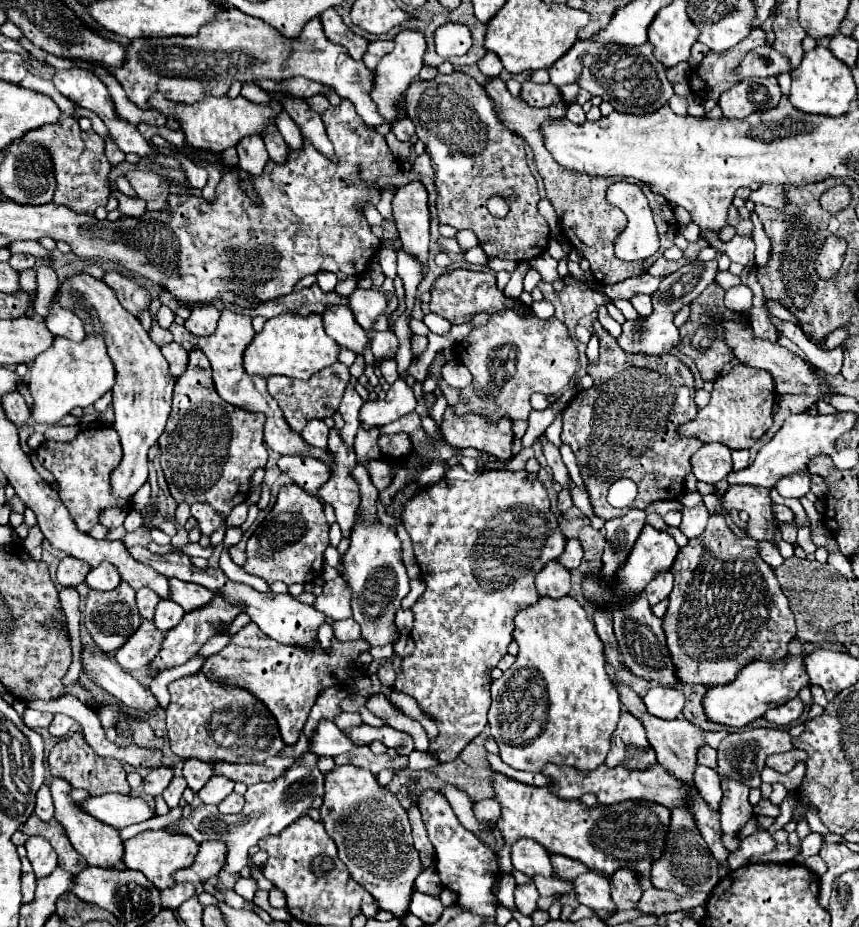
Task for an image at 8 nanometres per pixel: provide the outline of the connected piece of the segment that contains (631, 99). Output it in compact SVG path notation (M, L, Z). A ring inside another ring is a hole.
M651 43L639 47L607 47L607 51L599 55L599 59L595 59L595 55L583 55L583 71L577 79L577 85L591 95L599 95L603 101L609 101L615 111L633 115L653 113L663 107L673 95L665 67L653 57Z

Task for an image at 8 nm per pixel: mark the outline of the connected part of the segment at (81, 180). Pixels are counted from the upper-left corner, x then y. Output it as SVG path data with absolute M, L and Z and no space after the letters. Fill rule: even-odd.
M59 119L59 123L29 131L23 139L43 145L51 153L57 177L57 197L53 197L53 201L57 205L65 205L77 213L91 215L97 207L107 205L111 193L107 185L107 173L111 171L111 165L103 153L103 139L95 131L81 131L77 119Z

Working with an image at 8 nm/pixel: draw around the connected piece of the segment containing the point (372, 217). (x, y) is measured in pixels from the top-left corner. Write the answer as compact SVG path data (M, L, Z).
M363 203L361 211L363 211L363 215L365 215L365 219L367 219L367 223L369 223L369 225L381 225L381 223L383 223L383 221L381 221L383 217L379 215L379 211L377 211L373 205Z

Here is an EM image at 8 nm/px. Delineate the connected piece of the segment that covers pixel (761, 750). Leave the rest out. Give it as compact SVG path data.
M751 729L751 731L731 731L723 743L717 747L717 773L719 777L735 779L747 787L759 787L759 775L765 767L765 759L775 753L791 751L791 735L781 729Z

